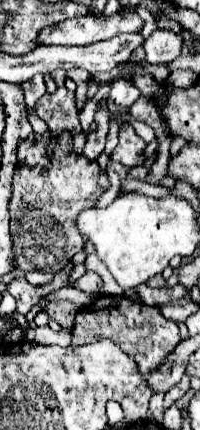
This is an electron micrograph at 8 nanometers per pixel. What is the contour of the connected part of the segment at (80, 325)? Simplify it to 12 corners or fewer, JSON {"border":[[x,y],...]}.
{"border":[[128,297],[84,307],[72,345],[112,339],[150,375],[178,325]]}

